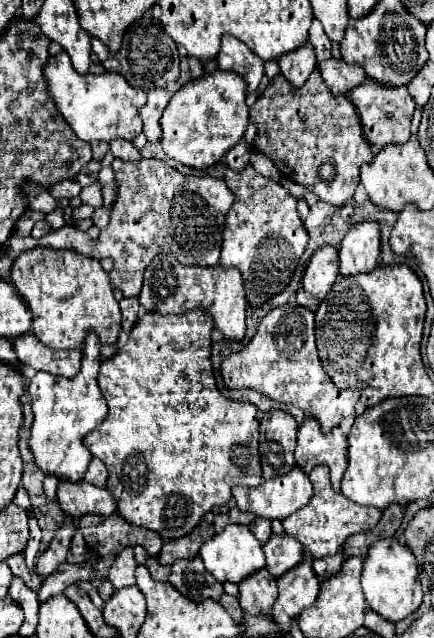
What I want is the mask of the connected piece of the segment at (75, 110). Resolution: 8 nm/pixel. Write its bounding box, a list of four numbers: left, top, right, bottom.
[44,50,146,142]

